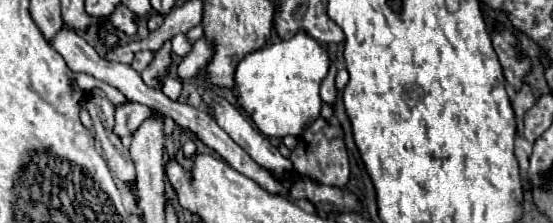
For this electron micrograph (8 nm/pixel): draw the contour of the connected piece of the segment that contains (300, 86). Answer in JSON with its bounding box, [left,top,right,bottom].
[235,34,329,138]

